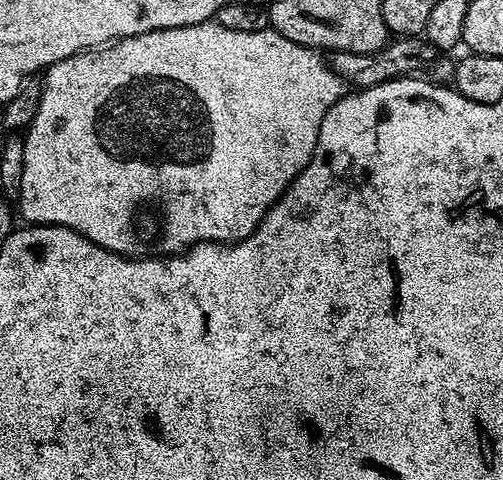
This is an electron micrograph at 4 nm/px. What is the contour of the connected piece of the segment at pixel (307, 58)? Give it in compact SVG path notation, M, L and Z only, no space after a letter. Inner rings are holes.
M211 19L201 21L199 25L157 29L144 35L123 37L97 51L83 51L50 66L44 73L40 111L36 111L36 119L24 133L24 179L16 202L17 208L22 208L23 222L63 225L84 235L92 243L123 255L148 255L155 247L157 250L152 252L173 255L199 245L201 241L243 241L254 233L256 226L266 218L266 212L282 198L282 192L312 160L320 123L324 123L324 115L328 115L330 108L344 96L342 77L325 60L322 62L322 57L321 52L309 45L292 43L292 39L284 39L284 35L274 29L228 31L228 27Z

